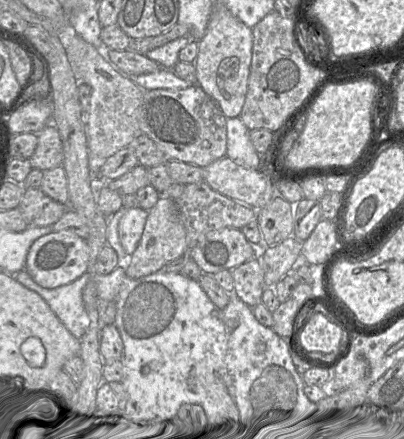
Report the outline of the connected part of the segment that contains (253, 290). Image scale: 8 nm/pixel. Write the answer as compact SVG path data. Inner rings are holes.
M253 258L229 271L233 279L234 294L249 307L259 304L264 291L263 271L259 260Z

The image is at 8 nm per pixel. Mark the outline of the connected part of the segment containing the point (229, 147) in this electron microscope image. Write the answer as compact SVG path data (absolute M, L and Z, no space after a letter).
M239 117L226 120L226 157L246 169L259 169L262 156L259 155L249 135L250 130Z

